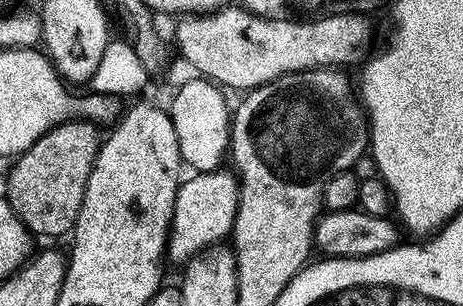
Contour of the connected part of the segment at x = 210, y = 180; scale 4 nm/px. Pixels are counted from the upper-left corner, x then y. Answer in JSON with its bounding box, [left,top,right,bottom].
[167,169,240,265]

